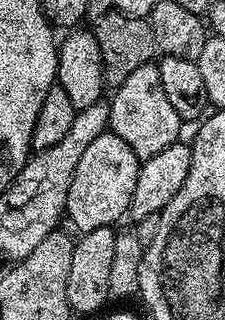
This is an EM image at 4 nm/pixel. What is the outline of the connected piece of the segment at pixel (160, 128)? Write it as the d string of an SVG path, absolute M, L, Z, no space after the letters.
M154 61L136 68L125 79L125 84L114 87L112 98L109 98L110 133L121 136L139 159L157 156L157 152L169 148L169 144L180 141L181 123L177 111L165 97L165 87L161 84L161 72Z

